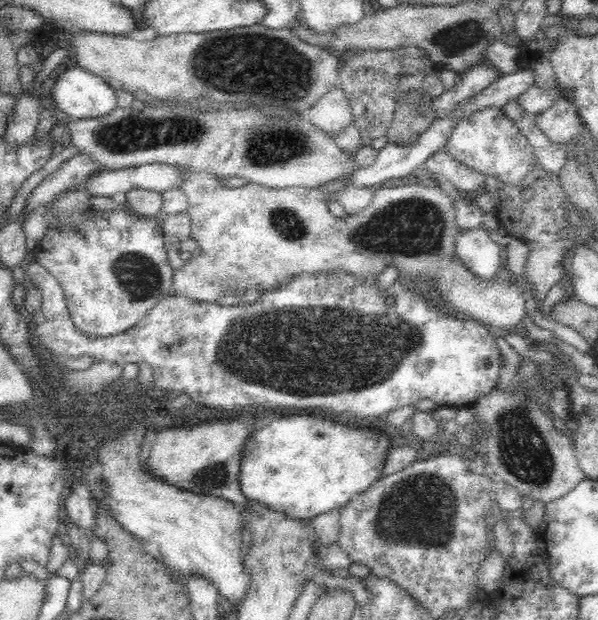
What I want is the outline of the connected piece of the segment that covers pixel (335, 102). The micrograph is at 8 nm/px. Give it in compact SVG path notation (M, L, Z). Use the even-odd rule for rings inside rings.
M337 86L325 92L310 108L310 121L321 130L333 132L333 135L353 122L352 110L345 93Z

